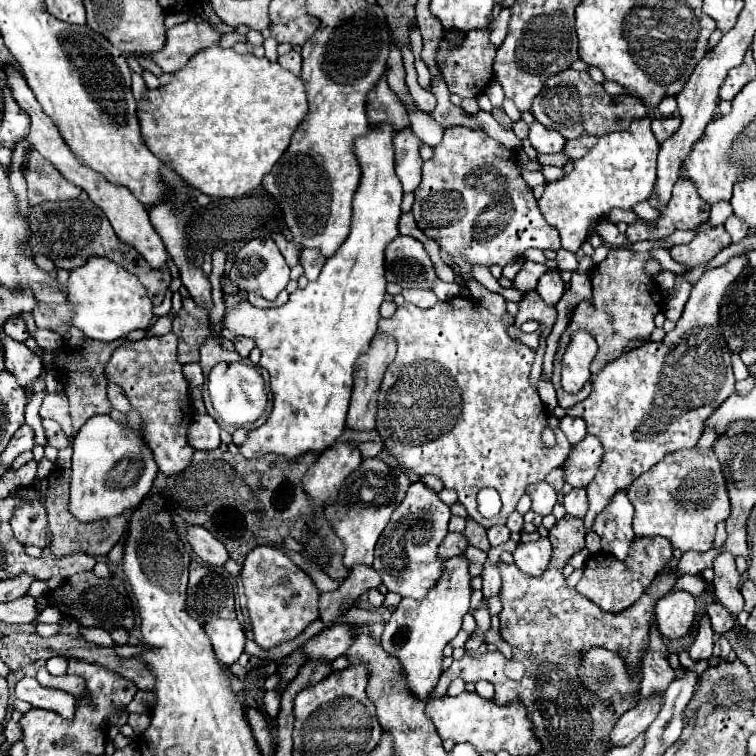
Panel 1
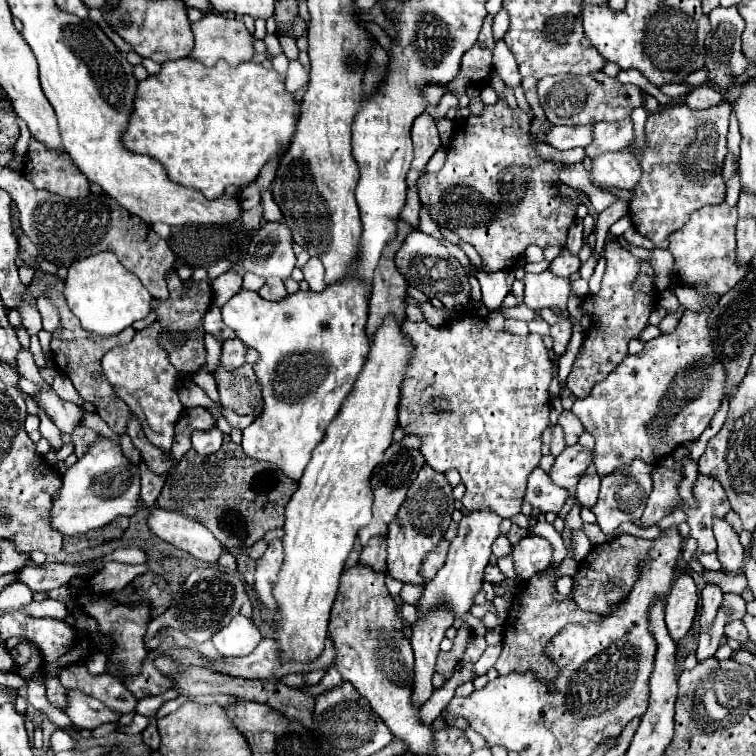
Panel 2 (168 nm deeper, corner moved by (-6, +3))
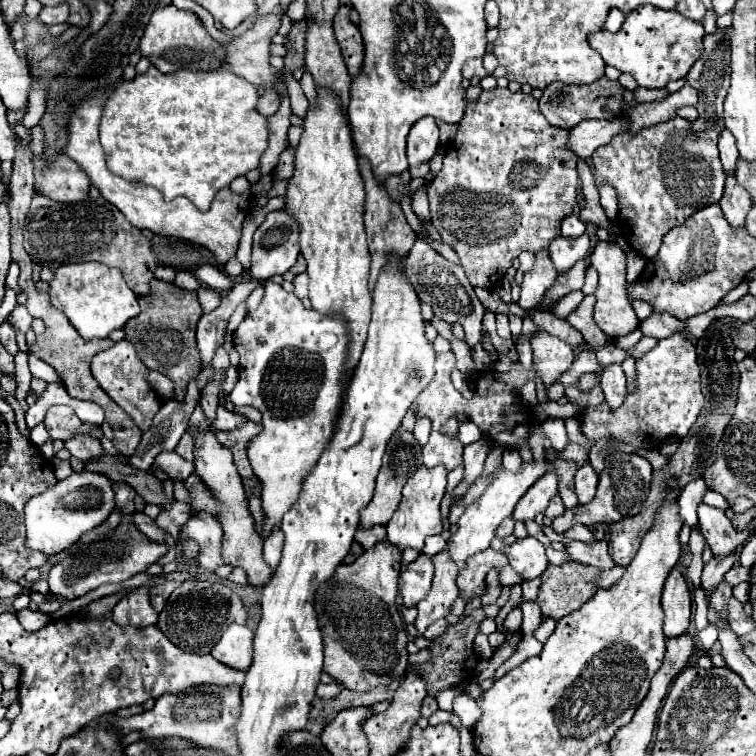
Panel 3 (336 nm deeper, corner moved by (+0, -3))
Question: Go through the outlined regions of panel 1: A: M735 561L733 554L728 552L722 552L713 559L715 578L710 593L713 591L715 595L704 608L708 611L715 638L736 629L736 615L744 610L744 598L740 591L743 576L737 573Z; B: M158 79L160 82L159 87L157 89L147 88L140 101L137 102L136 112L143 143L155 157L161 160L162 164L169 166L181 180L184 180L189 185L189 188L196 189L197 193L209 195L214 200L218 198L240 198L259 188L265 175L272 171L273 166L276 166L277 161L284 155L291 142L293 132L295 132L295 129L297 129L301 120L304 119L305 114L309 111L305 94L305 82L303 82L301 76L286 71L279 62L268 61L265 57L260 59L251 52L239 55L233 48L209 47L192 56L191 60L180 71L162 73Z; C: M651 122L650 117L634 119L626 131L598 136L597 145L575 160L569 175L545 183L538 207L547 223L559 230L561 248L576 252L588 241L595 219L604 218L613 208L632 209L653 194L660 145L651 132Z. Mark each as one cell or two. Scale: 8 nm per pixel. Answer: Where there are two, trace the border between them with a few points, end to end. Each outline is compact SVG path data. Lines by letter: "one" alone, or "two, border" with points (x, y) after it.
A: two, border (712, 598), (724, 606), (735, 616)
B: one
C: one

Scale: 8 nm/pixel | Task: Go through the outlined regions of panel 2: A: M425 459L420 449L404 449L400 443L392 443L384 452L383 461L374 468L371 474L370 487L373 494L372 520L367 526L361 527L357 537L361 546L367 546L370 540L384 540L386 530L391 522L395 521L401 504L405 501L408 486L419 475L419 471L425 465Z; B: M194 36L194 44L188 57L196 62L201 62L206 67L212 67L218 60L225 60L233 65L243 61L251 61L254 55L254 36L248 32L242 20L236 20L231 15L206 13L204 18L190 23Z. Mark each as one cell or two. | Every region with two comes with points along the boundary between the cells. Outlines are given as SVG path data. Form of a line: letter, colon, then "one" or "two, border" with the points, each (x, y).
A: one
B: one

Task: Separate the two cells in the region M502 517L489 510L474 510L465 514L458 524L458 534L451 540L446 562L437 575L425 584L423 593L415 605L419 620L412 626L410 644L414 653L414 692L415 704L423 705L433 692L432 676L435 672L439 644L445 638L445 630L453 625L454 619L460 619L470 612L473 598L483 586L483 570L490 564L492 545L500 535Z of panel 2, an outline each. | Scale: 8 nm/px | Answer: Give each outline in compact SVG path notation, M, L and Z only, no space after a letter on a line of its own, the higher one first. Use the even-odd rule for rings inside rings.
M474 510L465 514L458 524L458 534L451 540L446 562L437 575L425 584L423 593L415 605L419 619L428 616L429 612L444 609L451 612L454 619L460 619L470 612L473 598L483 586L483 570L490 564L492 545L500 535L502 517L489 510Z
M444 609L429 612L412 626L410 644L414 653L415 704L423 705L433 692L432 676L435 672L439 644L445 638L445 630L453 625L454 617Z

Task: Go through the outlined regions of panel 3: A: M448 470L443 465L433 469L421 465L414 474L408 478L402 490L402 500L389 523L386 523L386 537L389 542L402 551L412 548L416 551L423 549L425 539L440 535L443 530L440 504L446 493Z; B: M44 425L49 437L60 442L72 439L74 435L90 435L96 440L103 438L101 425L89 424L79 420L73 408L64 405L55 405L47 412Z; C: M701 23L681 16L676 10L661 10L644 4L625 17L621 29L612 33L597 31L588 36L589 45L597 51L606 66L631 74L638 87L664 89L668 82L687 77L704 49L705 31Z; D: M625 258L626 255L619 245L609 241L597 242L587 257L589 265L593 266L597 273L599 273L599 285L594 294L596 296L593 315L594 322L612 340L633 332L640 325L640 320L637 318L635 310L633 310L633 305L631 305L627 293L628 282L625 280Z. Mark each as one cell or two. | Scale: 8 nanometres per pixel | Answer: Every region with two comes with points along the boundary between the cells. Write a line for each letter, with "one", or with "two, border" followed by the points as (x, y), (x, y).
A: one
B: one
C: one
D: one

